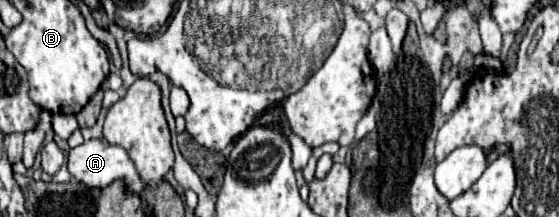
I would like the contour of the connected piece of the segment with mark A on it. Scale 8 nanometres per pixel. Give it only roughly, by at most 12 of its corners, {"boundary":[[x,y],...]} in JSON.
{"boundary":[[105,140],[69,154],[69,172],[87,188],[113,180],[125,194],[145,188],[129,154]]}

